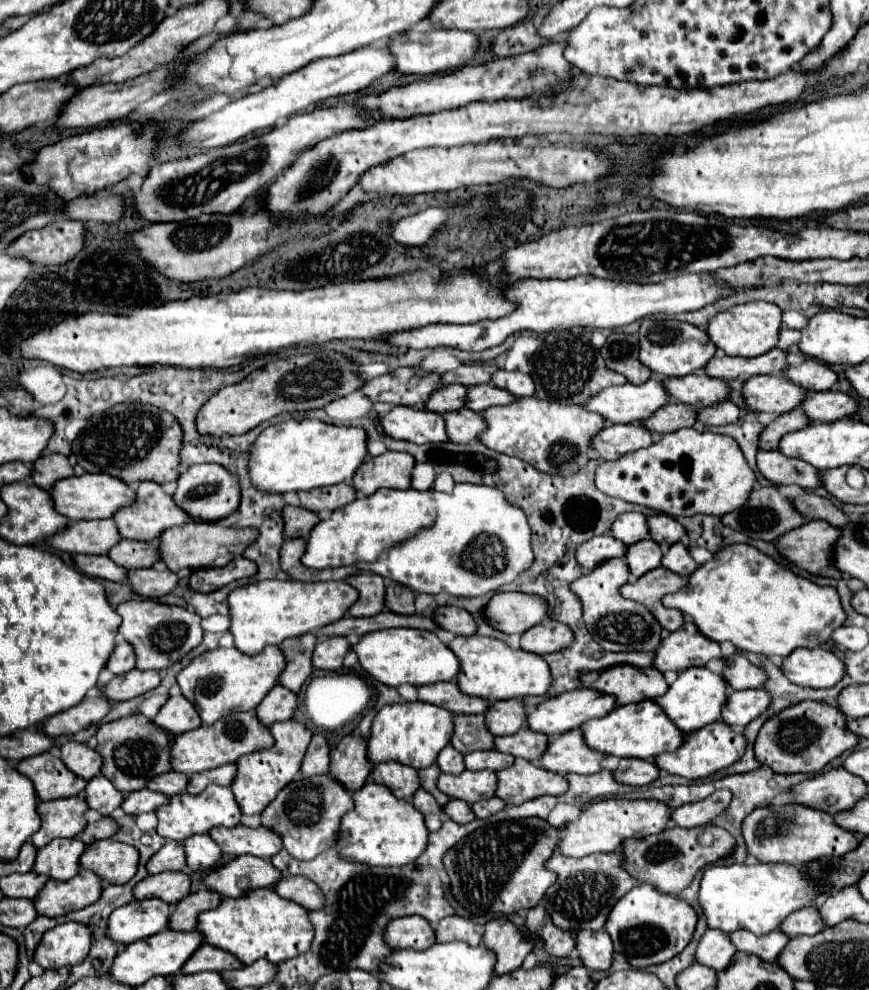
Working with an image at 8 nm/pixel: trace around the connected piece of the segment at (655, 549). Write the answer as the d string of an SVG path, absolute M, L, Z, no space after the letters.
M645 538L641 542L635 542L633 546L627 548L625 560L629 562L629 570L635 578L643 576L649 570L655 570L661 566L661 546L653 538Z

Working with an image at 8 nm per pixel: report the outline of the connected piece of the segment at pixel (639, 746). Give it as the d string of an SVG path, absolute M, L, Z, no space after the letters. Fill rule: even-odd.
M653 700L617 706L605 718L585 722L581 726L581 730L583 730L589 746L593 746L593 750L599 750L599 752L605 752L611 756L619 756L619 758L635 756L635 758L653 760L659 754L677 750L681 746L681 742L685 742L685 732L679 730L669 720L669 716L663 712L663 708Z

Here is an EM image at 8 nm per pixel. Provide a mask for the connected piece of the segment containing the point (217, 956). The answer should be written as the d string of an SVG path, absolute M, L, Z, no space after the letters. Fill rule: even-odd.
M203 944L181 968L183 974L195 974L203 968L243 968L245 964L239 962L239 958L235 958L231 952L225 952L217 946L211 944Z

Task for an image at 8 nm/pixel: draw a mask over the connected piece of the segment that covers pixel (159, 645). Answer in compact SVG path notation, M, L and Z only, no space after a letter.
M145 598L145 600L129 600L119 604L117 614L123 618L119 626L119 634L135 646L139 670L169 668L173 662L181 660L185 654L197 648L203 640L201 616L183 606L167 606Z

